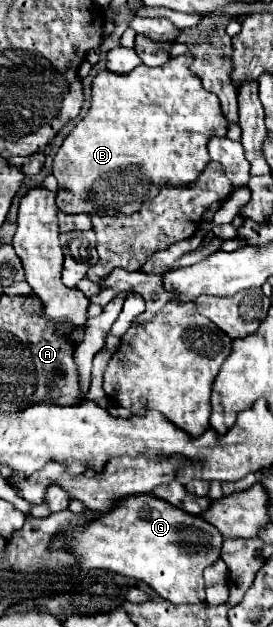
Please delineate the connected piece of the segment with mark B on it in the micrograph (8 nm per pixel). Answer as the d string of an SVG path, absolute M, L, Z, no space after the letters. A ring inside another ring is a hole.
M186 53L171 58L168 69L138 65L128 75L100 71L94 77L88 115L70 131L70 135L54 155L52 171L58 179L56 205L62 213L86 213L90 217L132 215L148 199L154 199L164 185L182 185L196 181L204 165L210 161L206 151L208 139L212 135L226 135L228 123L214 93L206 91L202 85L188 85L190 81L198 81L198 77L190 71L191 63L192 55Z

